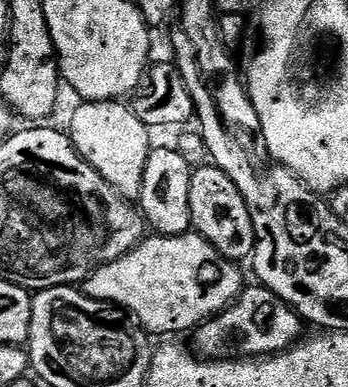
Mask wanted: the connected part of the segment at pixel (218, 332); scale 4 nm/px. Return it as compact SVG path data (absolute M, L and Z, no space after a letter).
M261 285L247 286L225 311L206 320L193 332L192 347L199 356L208 359L257 359L293 347L303 338L302 327L302 316L279 295Z

